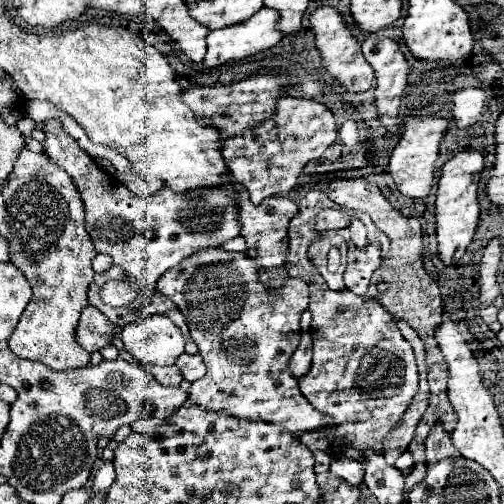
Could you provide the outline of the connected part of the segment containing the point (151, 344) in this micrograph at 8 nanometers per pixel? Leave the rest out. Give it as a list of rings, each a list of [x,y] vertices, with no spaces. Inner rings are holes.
[[[148,315],[126,325],[121,340],[130,355],[148,365],[174,365],[184,353],[180,329],[164,315]]]

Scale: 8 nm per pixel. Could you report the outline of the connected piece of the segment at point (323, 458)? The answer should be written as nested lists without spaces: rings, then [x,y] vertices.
[[[316,451],[314,459],[316,459],[316,473],[326,473],[330,469],[332,455],[328,451]]]

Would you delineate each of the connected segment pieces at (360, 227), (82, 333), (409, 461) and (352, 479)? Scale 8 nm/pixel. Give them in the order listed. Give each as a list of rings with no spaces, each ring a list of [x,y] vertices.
[[[356,221],[356,223],[352,223],[352,229],[350,229],[352,233],[352,243],[360,249],[360,251],[366,251],[366,245],[368,245],[368,239],[366,239],[366,227],[364,227],[364,223],[362,221]]]
[[[88,305],[82,311],[78,327],[80,347],[86,349],[88,353],[100,351],[112,343],[112,335],[114,335],[114,325],[110,323],[110,319],[104,313],[100,313],[96,307]]]
[[[402,451],[402,453],[400,453],[400,457],[398,457],[398,461],[394,463],[394,467],[398,467],[404,475],[408,475],[408,473],[410,473],[410,469],[414,467],[412,453],[410,453],[410,451]]]
[[[338,459],[334,465],[332,465],[332,471],[336,477],[348,481],[350,485],[360,485],[362,479],[364,479],[364,467],[360,461],[354,461],[354,459]]]

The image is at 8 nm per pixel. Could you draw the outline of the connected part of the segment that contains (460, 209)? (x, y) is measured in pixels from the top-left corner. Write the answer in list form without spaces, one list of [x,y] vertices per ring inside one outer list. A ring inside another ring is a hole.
[[[474,149],[456,153],[442,167],[436,191],[436,237],[438,237],[438,253],[444,265],[456,265],[476,233],[480,221],[478,185],[482,171],[484,171],[484,155]]]

